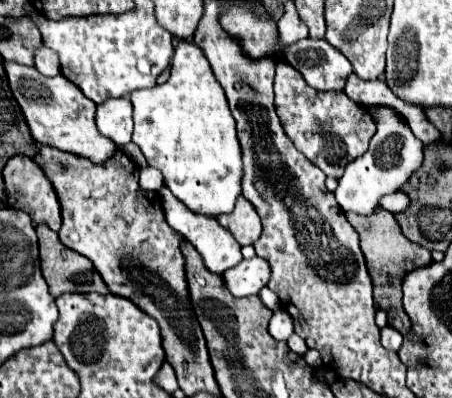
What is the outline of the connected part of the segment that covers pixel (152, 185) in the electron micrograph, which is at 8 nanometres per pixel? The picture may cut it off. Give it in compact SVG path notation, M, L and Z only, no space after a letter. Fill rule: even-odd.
M154 167L142 169L142 173L140 173L140 187L142 189L146 189L146 191L158 191L162 185L164 185L164 179L162 179L162 175L160 175L158 169L154 169Z

